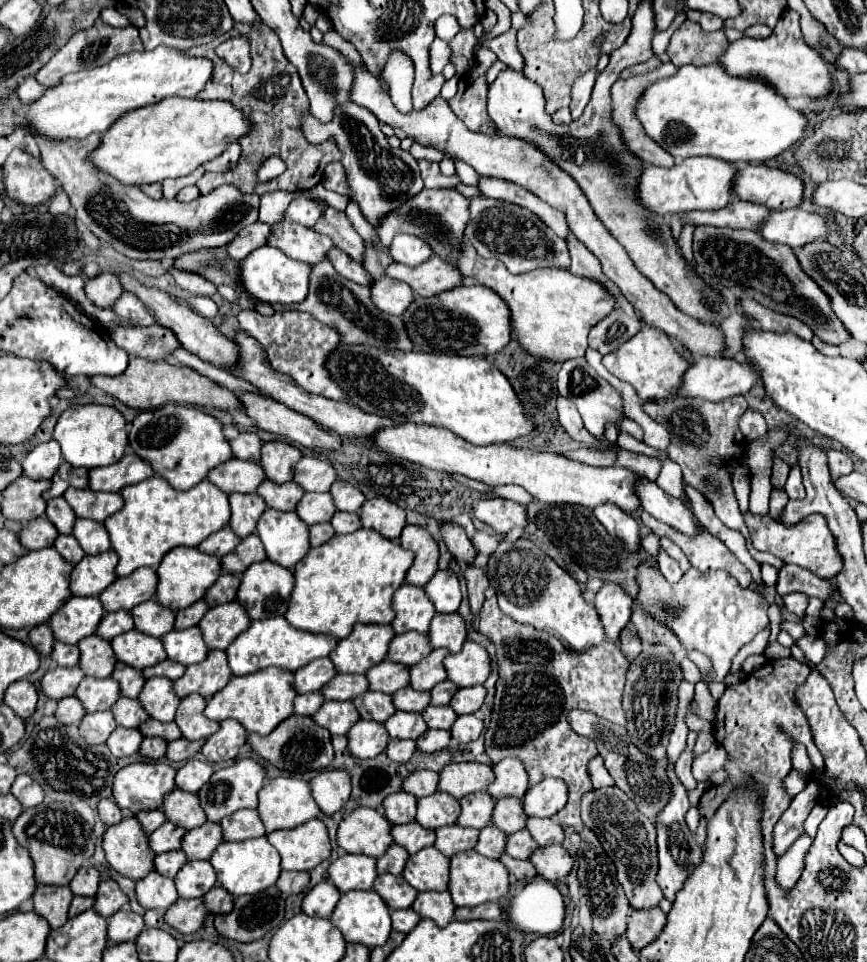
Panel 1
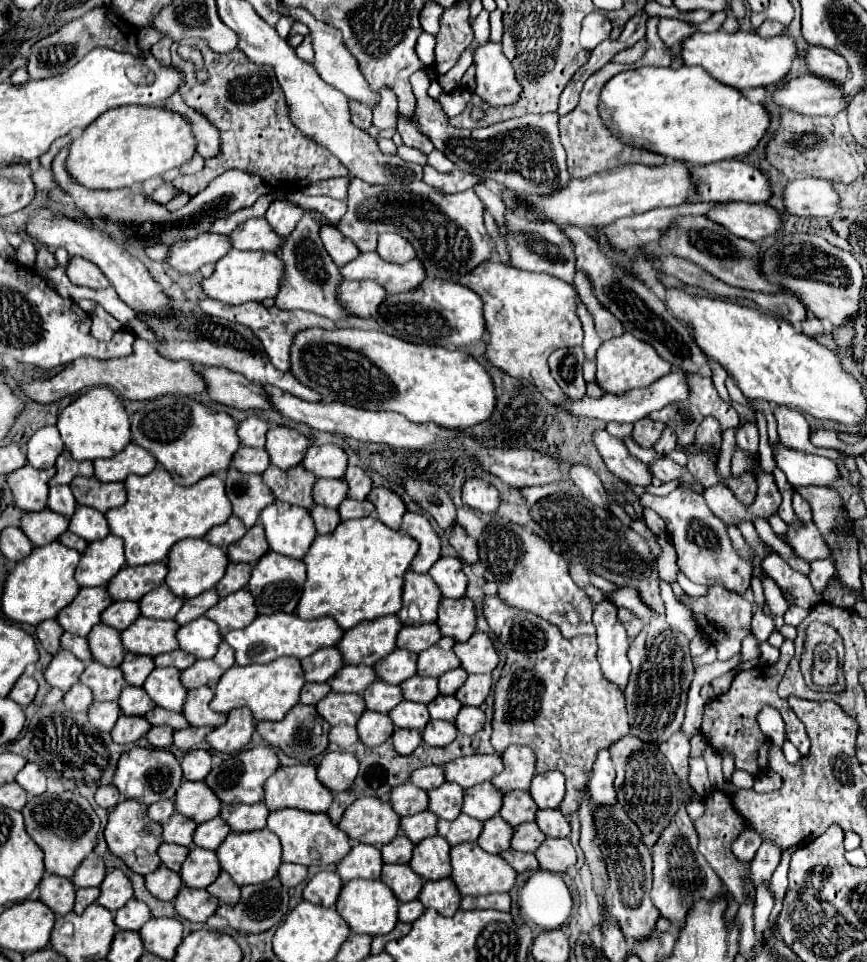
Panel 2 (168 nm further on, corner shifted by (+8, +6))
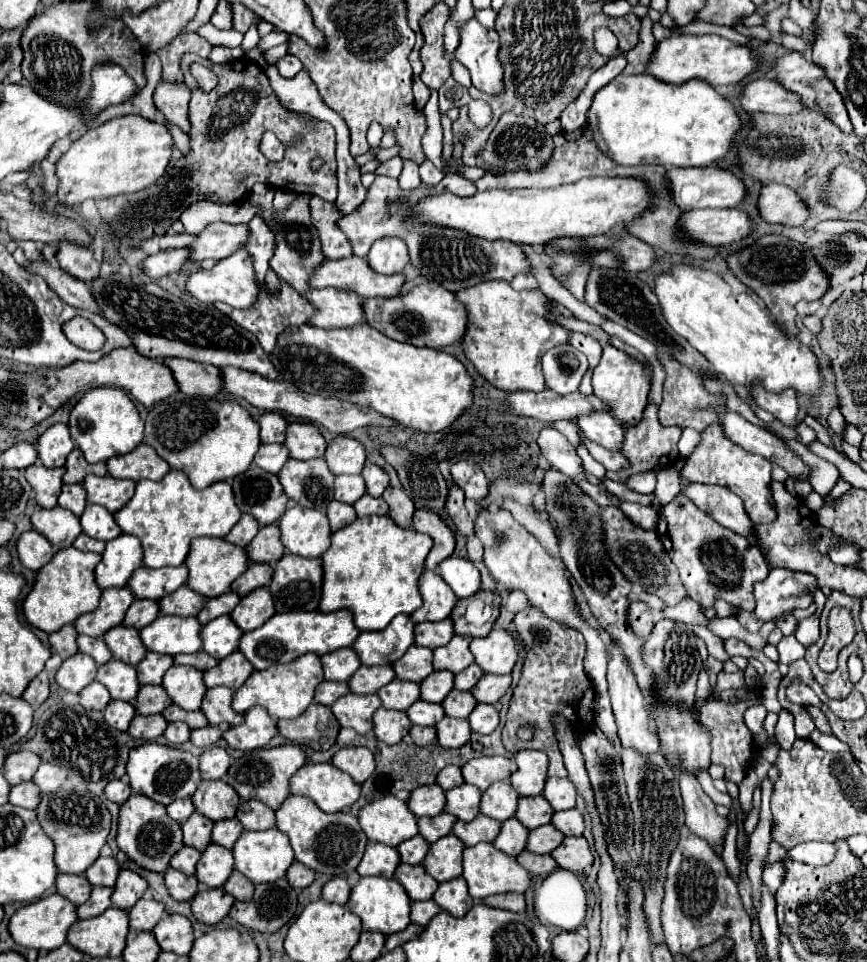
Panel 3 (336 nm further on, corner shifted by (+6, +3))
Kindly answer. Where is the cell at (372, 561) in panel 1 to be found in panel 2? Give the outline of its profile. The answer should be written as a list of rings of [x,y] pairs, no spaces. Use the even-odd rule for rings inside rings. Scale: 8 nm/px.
[[[373,516],[341,522],[335,532],[317,536],[303,558],[307,580],[295,614],[303,616],[303,620],[329,616],[343,630],[363,620],[397,614],[401,610],[403,574],[417,554],[417,548],[419,544],[411,536],[387,528]]]

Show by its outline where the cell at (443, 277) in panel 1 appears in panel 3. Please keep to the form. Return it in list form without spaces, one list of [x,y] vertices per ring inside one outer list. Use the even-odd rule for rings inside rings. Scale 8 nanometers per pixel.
[[[345,257],[345,259],[325,259],[309,277],[309,287],[337,287],[355,291],[363,299],[367,297],[389,297],[399,293],[401,285],[405,283],[403,273],[395,275],[379,275],[371,271],[365,259],[359,257]]]

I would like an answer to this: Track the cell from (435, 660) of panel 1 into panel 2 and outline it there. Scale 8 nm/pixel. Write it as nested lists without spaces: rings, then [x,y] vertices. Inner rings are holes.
[[[441,638],[437,644],[423,650],[417,660],[417,676],[439,678],[443,672],[457,668],[461,662],[453,652],[453,644],[453,638]]]

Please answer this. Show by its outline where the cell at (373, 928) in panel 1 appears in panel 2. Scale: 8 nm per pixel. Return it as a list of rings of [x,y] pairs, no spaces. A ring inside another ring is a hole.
[[[351,880],[343,884],[337,900],[337,912],[349,924],[351,932],[369,934],[369,936],[389,934],[393,930],[397,922],[397,906],[399,902],[395,894],[381,880]]]

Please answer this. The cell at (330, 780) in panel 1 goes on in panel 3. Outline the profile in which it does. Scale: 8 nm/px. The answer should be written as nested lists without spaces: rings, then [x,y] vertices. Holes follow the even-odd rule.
[[[345,747],[331,759],[335,767],[349,773],[357,783],[363,783],[375,771],[375,757],[367,747]]]

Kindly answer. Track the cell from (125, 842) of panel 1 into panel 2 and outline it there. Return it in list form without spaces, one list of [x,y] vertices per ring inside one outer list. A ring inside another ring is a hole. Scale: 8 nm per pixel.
[[[123,800],[109,812],[109,820],[107,820],[107,826],[103,830],[109,852],[113,856],[121,858],[133,872],[143,874],[143,876],[161,866],[159,856],[157,856],[157,848],[163,842],[161,840],[161,824],[149,820],[145,810],[147,810],[147,806],[139,804],[137,800]]]

